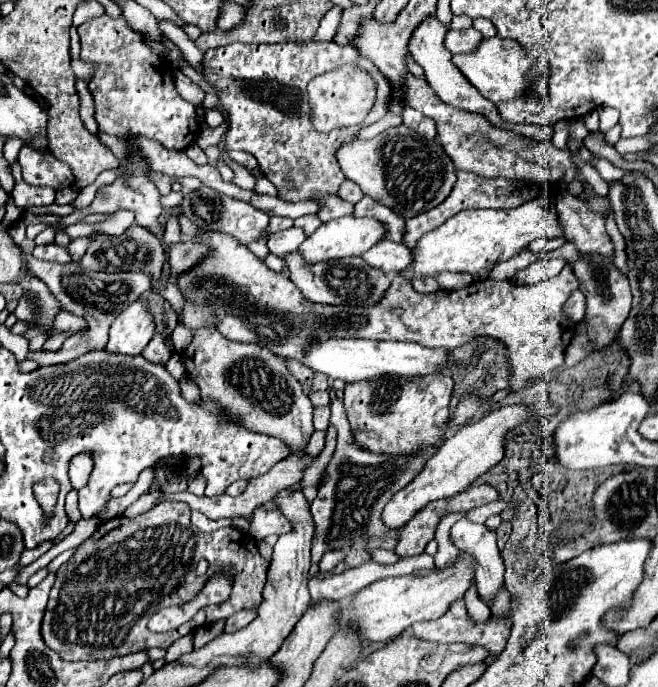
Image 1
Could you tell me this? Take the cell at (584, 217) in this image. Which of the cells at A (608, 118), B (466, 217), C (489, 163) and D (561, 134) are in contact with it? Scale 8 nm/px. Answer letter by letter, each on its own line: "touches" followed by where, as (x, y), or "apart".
A: apart
B: touches (558, 216)
C: touches (594, 210)
D: apart

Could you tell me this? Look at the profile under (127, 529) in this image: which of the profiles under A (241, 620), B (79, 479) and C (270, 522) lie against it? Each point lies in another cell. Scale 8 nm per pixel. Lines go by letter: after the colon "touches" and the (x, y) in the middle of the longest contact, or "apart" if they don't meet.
A: touches (241, 609)
B: apart
C: touches (251, 536)

